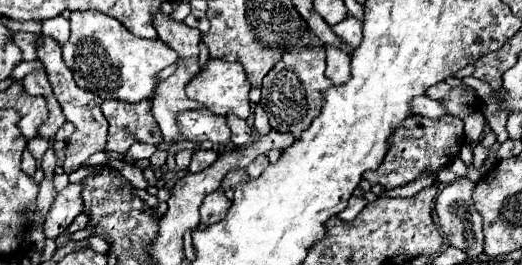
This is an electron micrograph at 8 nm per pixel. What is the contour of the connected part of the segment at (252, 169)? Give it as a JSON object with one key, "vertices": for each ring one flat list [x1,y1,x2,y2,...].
{"vertices":[[267,156,255,158,255,160,247,166,247,174,249,174,249,178,259,178,259,176,261,176,261,172,267,168,267,164,269,164]]}

